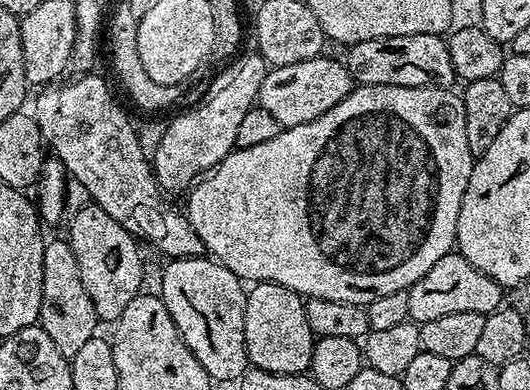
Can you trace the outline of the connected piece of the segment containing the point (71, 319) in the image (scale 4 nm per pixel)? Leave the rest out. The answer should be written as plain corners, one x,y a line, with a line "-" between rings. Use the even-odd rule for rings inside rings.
59,237
43,244
43,276
41,277
41,309
38,326
45,333
66,359
76,355
85,341
96,338
95,326
101,320
95,316
93,301
89,301
89,293
85,293
85,285
81,285
81,273
77,270
77,257
73,257
73,249
66,238

